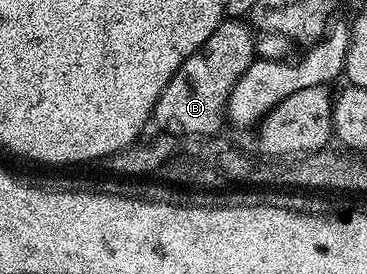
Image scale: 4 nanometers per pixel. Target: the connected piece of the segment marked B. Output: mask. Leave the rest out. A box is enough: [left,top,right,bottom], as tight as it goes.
[153,20,257,136]

